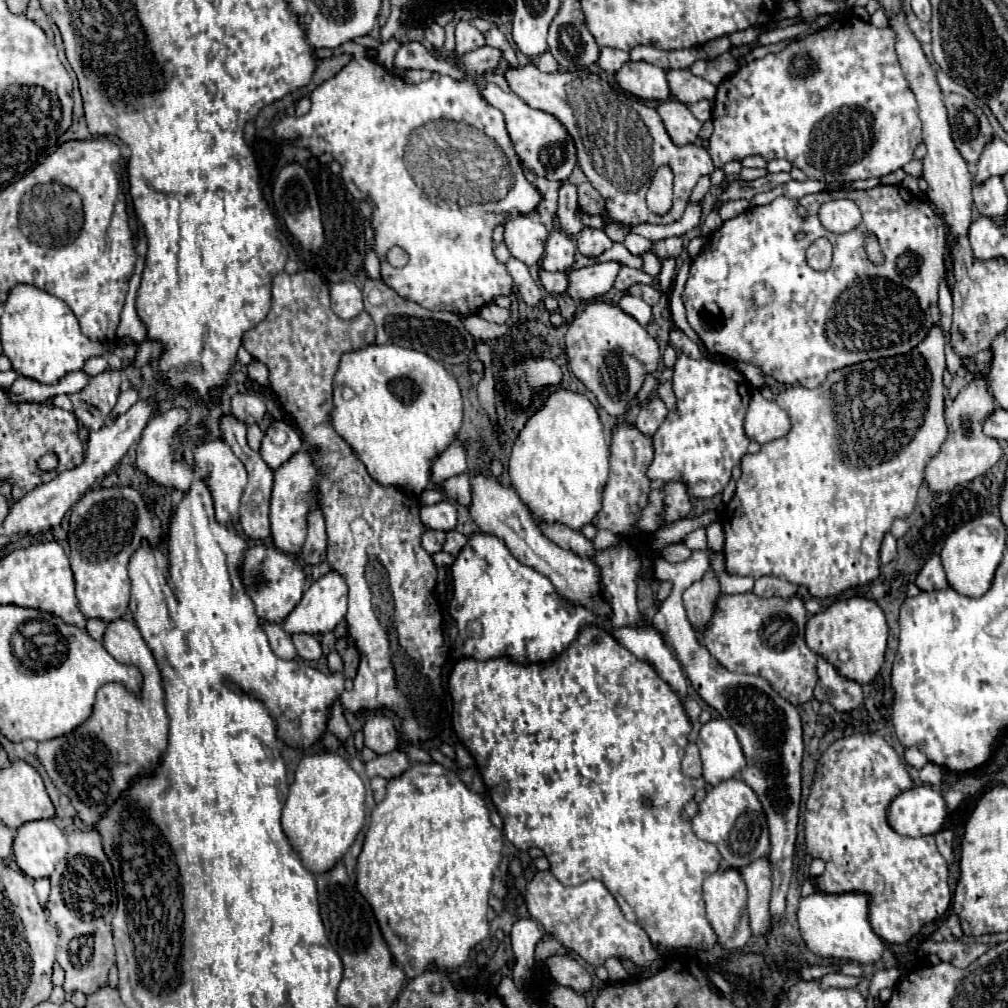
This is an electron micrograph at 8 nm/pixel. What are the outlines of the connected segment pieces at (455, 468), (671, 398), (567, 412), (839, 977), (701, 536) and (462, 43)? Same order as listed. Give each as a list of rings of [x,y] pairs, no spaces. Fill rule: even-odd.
[[[455,440],[441,456],[437,456],[437,460],[433,460],[431,482],[437,482],[435,486],[439,486],[439,482],[463,472],[467,472],[467,448],[461,440]]]
[[[665,368],[661,372],[661,378],[659,378],[659,388],[657,388],[657,396],[665,402],[667,410],[673,410],[675,408],[675,394],[671,390],[671,376],[673,376],[673,370],[671,368]]]
[[[557,390],[551,392],[543,406],[527,420],[523,430],[519,432],[513,452],[509,458],[509,478],[519,494],[519,498],[529,506],[529,510],[547,522],[561,522],[573,530],[593,522],[597,512],[601,510],[603,488],[609,476],[609,442],[605,438],[603,422],[597,414],[595,404],[579,392],[573,390]]]
[[[841,972],[827,974],[827,976],[821,978],[821,986],[823,986],[823,988],[827,988],[827,986],[837,986],[837,988],[855,988],[859,982],[861,982],[861,978],[847,976],[847,974],[841,974]]]
[[[701,526],[701,528],[697,528],[697,530],[693,530],[691,534],[687,534],[687,538],[685,538],[685,546],[687,548],[691,548],[691,550],[701,550],[701,548],[705,548],[705,544],[707,544],[707,540],[705,540],[705,526]]]
[[[461,20],[457,24],[455,40],[457,40],[457,48],[455,48],[457,54],[471,52],[471,50],[477,50],[477,48],[485,46],[485,36],[471,22],[465,22],[465,20]]]

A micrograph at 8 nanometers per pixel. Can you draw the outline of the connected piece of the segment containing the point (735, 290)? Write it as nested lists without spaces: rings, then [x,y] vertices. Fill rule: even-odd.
[[[899,184],[877,186],[871,190],[825,190],[803,196],[801,200],[779,196],[771,204],[749,208],[747,212],[725,220],[723,226],[707,238],[701,256],[697,256],[691,264],[681,298],[687,310],[689,326],[697,332],[709,352],[735,362],[751,362],[759,366],[765,376],[771,372],[777,382],[815,388],[833,370],[865,360],[905,354],[925,340],[931,326],[939,322],[937,286],[939,278],[945,274],[943,258],[943,218],[929,204],[915,200],[909,190]],[[835,198],[853,200],[863,214],[863,220],[851,232],[833,234],[825,230],[817,218],[819,204]],[[797,206],[807,210],[805,218],[797,214]],[[797,230],[803,230],[807,236],[803,240],[795,240]],[[863,232],[873,232],[879,238],[879,244],[885,250],[883,266],[875,266],[867,260]],[[821,236],[833,244],[833,264],[825,272],[815,272],[805,260],[805,250]]]

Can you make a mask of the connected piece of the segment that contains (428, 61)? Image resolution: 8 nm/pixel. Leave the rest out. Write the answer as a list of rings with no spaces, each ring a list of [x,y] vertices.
[[[405,42],[401,44],[397,56],[395,56],[395,66],[397,68],[425,68],[429,72],[439,72],[451,76],[454,80],[465,80],[466,74],[453,70],[447,62],[435,60],[425,46],[417,46],[417,42]]]

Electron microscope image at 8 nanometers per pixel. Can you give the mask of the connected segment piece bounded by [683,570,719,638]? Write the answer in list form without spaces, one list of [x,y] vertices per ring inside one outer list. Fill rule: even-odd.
[[[709,570],[703,580],[691,584],[683,592],[683,606],[687,610],[687,618],[693,626],[693,630],[703,638],[703,630],[711,624],[713,616],[713,602],[719,596],[719,580]]]

